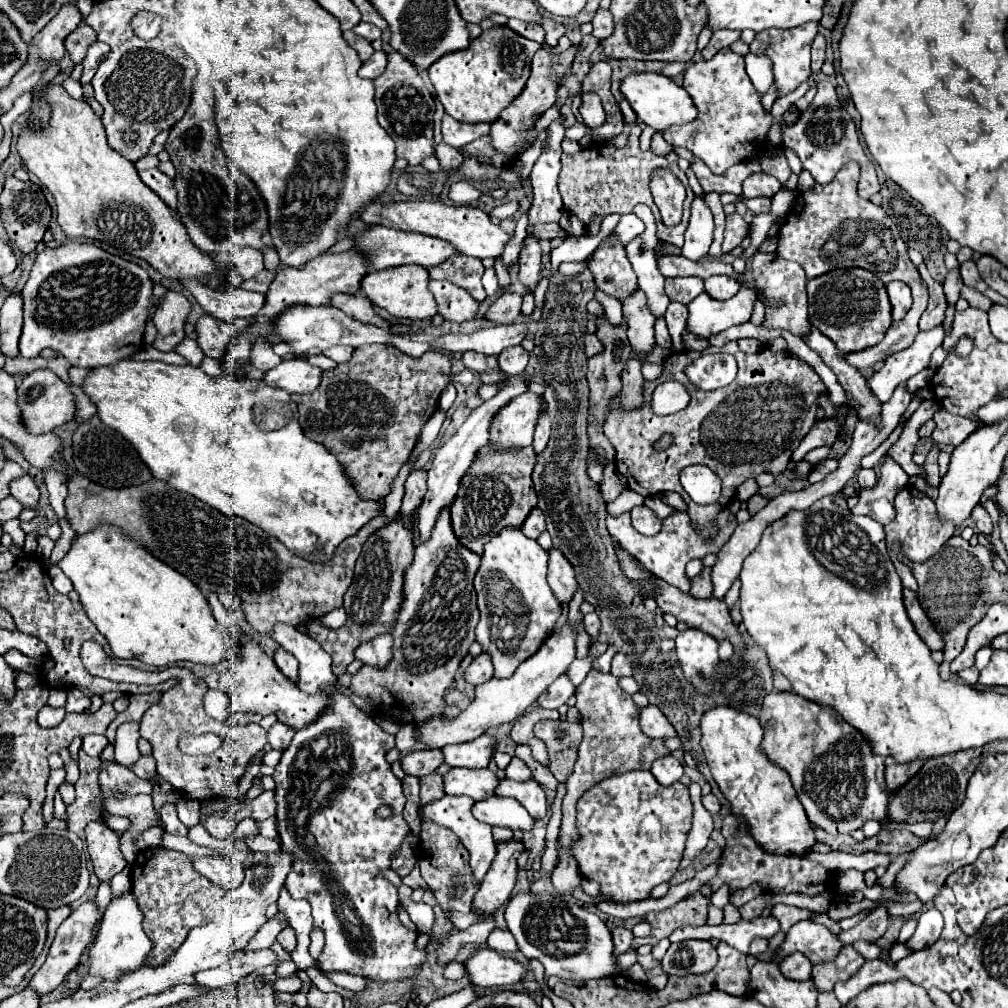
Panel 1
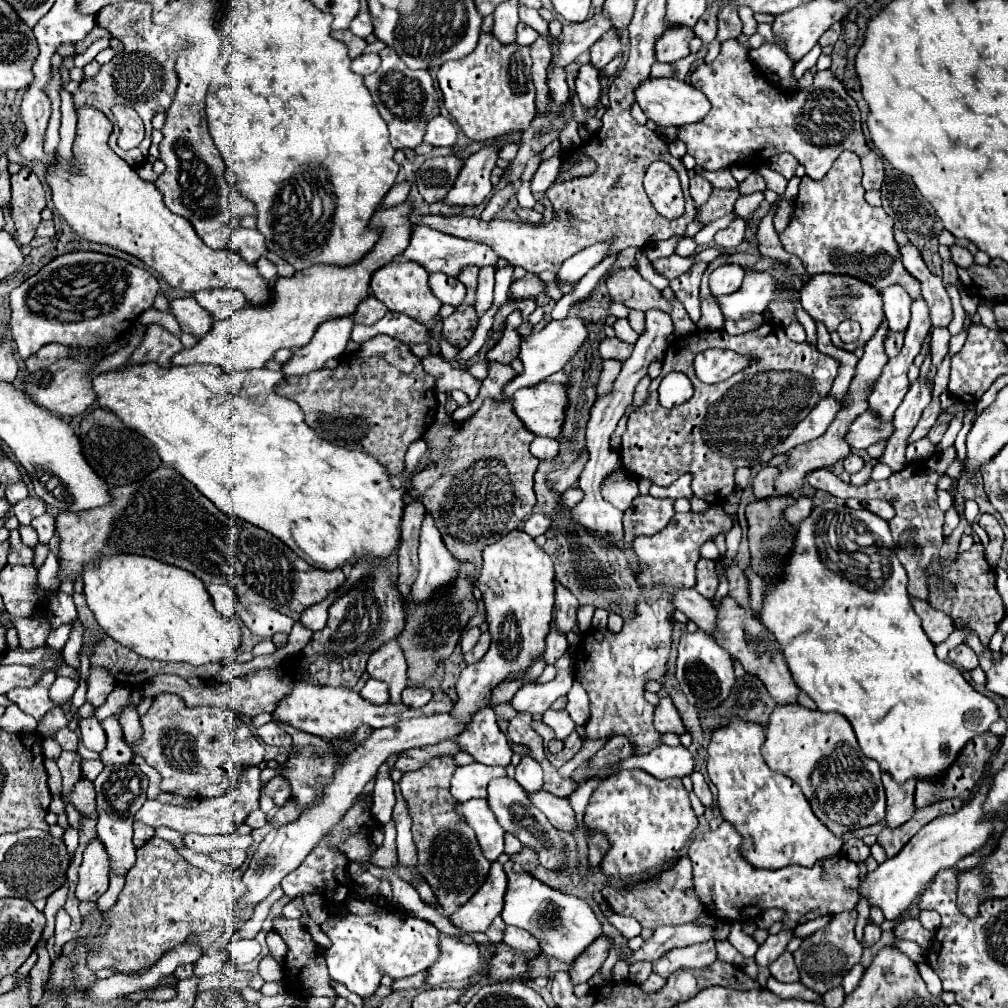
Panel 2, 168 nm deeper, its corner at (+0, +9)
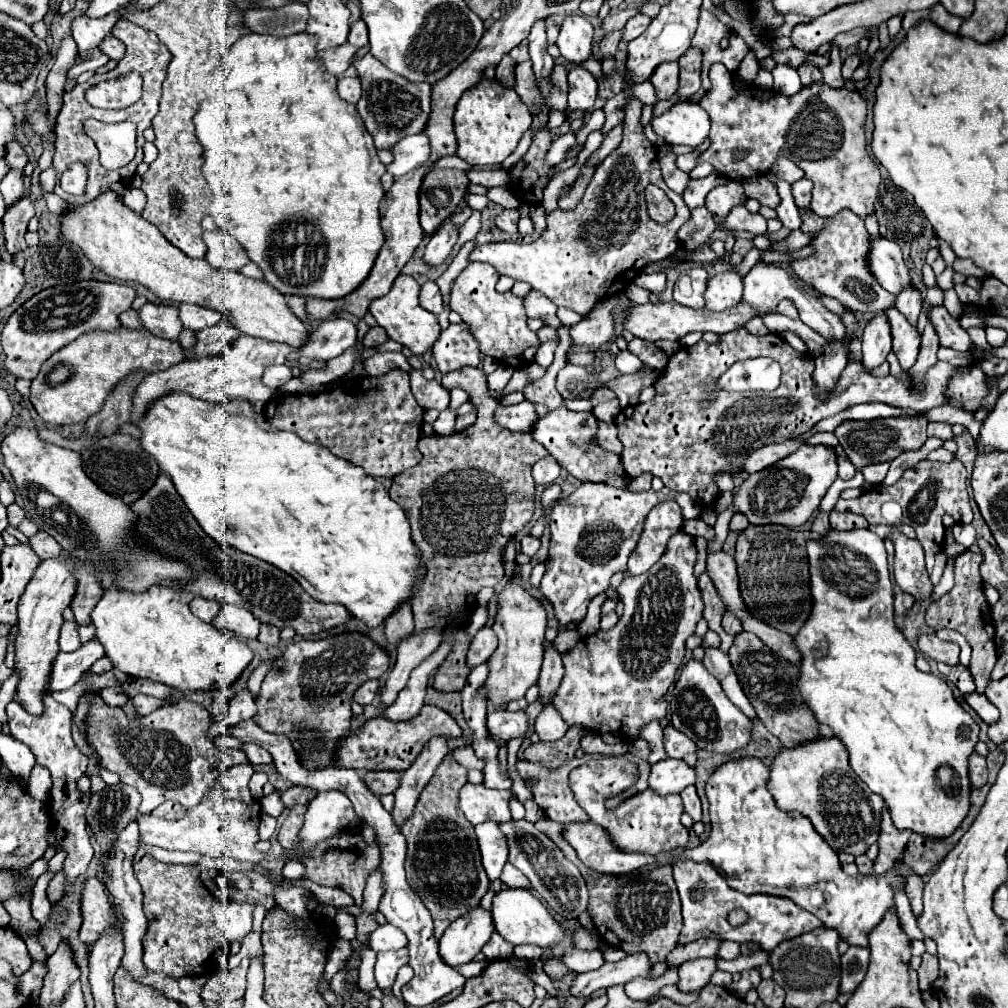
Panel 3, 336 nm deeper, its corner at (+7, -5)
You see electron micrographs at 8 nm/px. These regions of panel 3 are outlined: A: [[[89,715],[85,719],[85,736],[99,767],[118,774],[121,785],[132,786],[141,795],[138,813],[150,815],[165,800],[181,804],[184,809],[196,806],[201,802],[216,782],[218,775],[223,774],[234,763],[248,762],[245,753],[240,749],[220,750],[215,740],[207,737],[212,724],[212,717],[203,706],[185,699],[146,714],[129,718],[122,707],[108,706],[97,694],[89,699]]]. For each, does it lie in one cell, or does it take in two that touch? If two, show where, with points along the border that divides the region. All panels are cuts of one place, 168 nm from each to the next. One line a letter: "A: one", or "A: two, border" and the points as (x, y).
A: one

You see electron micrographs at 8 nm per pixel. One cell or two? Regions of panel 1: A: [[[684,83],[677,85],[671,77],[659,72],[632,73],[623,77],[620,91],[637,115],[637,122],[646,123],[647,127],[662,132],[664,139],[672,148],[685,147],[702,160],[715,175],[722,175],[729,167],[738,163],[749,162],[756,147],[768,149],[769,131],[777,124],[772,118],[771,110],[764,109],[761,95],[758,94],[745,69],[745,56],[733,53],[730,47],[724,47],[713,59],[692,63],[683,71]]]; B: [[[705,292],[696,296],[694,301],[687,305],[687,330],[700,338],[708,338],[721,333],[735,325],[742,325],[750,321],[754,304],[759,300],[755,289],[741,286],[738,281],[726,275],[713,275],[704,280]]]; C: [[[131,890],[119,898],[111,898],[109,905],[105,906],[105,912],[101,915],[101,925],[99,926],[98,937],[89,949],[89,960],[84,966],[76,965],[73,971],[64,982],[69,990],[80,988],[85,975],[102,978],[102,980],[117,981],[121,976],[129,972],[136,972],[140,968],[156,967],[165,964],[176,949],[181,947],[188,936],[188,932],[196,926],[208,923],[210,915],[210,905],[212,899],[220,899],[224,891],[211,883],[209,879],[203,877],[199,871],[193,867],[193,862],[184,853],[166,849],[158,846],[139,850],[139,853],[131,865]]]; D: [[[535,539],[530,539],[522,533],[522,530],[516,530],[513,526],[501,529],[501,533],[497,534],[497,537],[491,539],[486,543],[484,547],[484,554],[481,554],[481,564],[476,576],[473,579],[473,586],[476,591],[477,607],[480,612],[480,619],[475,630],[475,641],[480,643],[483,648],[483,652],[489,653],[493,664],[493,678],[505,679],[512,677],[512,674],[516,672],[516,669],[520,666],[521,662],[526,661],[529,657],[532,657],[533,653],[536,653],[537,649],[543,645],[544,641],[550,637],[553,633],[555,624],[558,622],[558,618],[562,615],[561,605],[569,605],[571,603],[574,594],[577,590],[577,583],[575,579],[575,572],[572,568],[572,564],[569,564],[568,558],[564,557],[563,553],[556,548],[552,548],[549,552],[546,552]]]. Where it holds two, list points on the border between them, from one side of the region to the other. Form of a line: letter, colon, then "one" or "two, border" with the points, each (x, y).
A: two, border (680, 86), (693, 101), (697, 115), (692, 121), (669, 126), (662, 132)
B: two, border (741, 286), (726, 300), (713, 298), (704, 292)
C: two, border (131, 890), (143, 915), (142, 930), (151, 942), (151, 949), (145, 960), (146, 965)
D: two, border (548, 552), (546, 580), (551, 593), (561, 604)

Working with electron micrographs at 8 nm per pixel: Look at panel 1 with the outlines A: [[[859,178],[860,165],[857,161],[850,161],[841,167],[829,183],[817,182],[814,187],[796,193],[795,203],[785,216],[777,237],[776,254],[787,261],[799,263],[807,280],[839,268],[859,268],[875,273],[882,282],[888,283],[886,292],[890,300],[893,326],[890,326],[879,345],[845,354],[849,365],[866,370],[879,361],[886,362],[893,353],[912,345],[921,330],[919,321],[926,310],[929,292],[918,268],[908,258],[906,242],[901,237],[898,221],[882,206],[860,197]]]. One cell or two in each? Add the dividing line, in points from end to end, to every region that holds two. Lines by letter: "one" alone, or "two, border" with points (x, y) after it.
A: two, border (888, 283), (891, 280), (901, 280), (910, 289), (912, 297), (905, 315), (893, 322)

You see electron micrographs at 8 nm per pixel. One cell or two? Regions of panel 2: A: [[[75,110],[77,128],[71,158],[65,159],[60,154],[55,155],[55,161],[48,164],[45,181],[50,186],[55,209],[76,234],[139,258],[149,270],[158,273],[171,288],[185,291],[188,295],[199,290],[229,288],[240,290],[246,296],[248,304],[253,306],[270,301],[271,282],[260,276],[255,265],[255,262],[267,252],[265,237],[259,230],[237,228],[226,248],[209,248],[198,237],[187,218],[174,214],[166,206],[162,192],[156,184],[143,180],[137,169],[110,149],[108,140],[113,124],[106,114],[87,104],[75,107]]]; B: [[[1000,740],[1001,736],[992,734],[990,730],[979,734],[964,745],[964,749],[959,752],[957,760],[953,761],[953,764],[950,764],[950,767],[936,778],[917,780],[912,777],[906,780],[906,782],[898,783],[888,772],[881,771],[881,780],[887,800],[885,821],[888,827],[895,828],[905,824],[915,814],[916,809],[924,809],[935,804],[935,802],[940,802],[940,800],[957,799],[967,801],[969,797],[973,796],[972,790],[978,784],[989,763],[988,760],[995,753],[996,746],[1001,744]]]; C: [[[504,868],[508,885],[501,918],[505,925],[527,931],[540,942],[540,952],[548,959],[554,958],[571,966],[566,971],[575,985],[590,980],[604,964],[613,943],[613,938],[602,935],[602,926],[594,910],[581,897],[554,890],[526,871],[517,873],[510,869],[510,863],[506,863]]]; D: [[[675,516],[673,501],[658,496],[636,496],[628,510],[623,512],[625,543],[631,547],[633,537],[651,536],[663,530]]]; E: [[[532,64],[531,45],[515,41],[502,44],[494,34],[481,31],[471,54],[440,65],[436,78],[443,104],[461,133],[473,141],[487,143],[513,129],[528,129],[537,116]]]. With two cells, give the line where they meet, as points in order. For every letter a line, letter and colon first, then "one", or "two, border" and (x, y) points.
A: two, border (227, 248), (235, 251), (248, 263), (254, 264)
B: two, border (917, 780), (914, 784), (913, 793), (913, 804), (917, 808)
C: two, border (603, 935), (600, 935), (571, 965)
D: one
E: one

